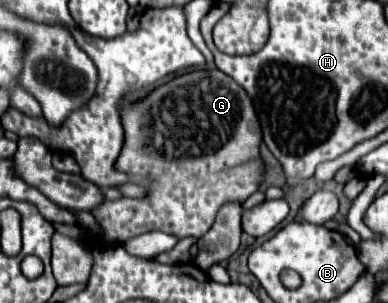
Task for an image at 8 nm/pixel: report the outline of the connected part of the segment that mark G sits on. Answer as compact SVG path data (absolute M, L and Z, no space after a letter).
M194 69L190 73L178 75L174 79L170 79L168 83L156 87L154 91L150 91L146 97L130 103L130 105L120 105L120 117L124 117L124 149L120 151L120 161L116 161L116 169L120 169L122 173L130 173L130 175L140 175L140 177L150 177L148 183L148 193L142 199L130 199L130 197L122 197L116 201L104 201L100 203L96 209L92 209L90 213L96 217L96 221L100 221L100 233L86 233L86 245L90 249L104 249L106 245L124 245L128 239L138 237L142 233L150 233L150 231L164 231L168 235L174 235L178 239L184 237L196 237L200 239L214 223L214 217L218 213L218 209L228 203L228 201L246 201L254 191L258 191L260 183L264 181L264 161L260 157L260 119L256 117L256 109L252 109L252 99L248 97L248 93L244 93L244 89L240 89L240 85L236 85L236 81L232 81L232 77L228 77L226 73L220 73L220 69Z

